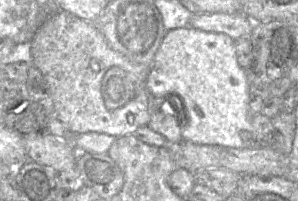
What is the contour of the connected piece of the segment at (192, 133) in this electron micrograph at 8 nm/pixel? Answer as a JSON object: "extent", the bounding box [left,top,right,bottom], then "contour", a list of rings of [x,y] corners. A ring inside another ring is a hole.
{"extent":[144,26,259,148],"contour":[[[191,26],[176,28],[176,29],[167,31],[166,35],[164,36],[164,38],[163,38],[163,40],[161,42],[161,45],[160,45],[158,51],[155,54],[154,61],[153,61],[152,65],[150,66],[150,72],[149,72],[149,74],[147,76],[146,81],[145,81],[144,88],[146,89],[147,93],[150,96],[154,96],[154,97],[177,96],[180,99],[182,104],[178,103],[177,107],[181,106],[181,109],[182,109],[182,139],[184,141],[192,142],[192,143],[198,144],[198,145],[214,145],[214,146],[233,147],[233,148],[259,147],[259,146],[257,146],[255,131],[254,131],[253,126],[252,126],[252,116],[253,115],[251,115],[250,108],[249,108],[249,83],[248,83],[248,80],[247,80],[246,71],[245,71],[245,69],[243,69],[239,65],[239,63],[237,61],[237,57],[236,57],[236,53],[235,53],[234,40],[230,36],[228,36],[228,35],[226,35],[224,33],[205,32],[205,31],[202,31],[202,30],[195,29],[195,28],[191,27]]]}

